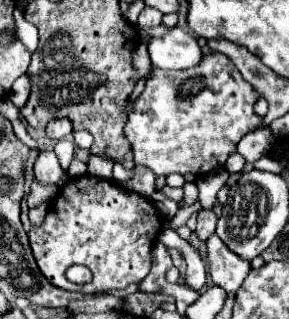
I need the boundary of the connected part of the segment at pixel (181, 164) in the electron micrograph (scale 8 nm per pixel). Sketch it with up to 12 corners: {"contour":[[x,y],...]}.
{"contour":[[220,53],[154,69],[128,109],[134,163],[222,167],[262,117]]}

